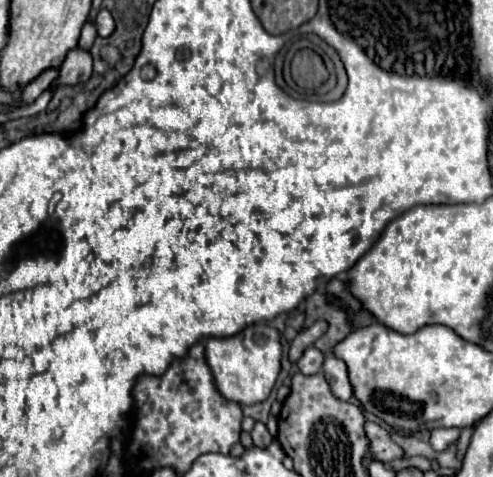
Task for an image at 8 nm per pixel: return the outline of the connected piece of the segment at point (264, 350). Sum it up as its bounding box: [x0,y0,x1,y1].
[206,323,282,405]

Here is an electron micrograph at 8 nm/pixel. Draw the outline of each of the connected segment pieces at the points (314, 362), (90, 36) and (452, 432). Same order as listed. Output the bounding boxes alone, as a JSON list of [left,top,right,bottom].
[[298,345,324,375],[78,21,96,49],[430,428,460,452]]

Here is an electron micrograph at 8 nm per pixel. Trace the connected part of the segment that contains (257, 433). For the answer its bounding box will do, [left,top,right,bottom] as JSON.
[252,421,272,445]

